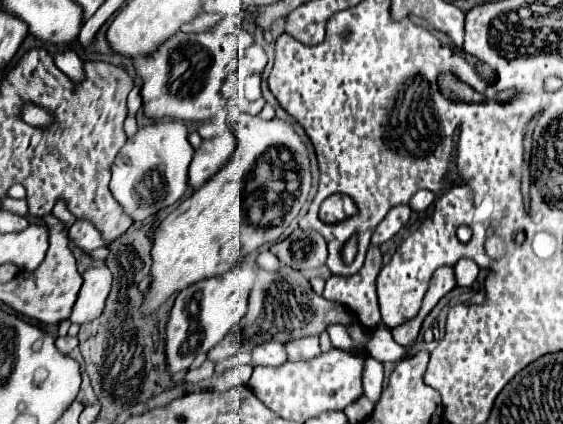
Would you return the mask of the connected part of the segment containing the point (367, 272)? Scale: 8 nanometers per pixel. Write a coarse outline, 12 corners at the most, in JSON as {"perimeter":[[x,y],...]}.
{"perimeter":[[381,250],[353,276],[331,276],[323,296],[351,308],[365,328],[381,320],[375,280]]}

